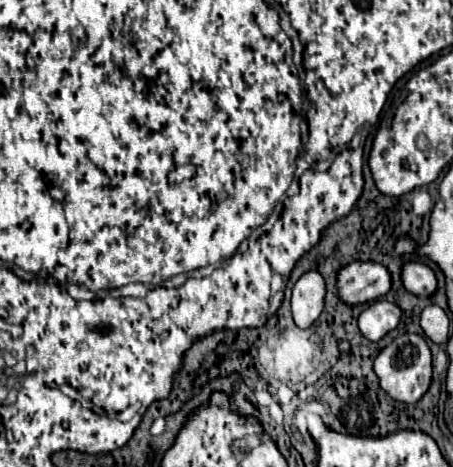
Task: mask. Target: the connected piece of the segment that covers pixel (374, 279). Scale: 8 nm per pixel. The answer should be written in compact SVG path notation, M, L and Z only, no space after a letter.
M353 261L337 271L337 297L349 305L375 301L385 295L389 287L389 271L381 263Z

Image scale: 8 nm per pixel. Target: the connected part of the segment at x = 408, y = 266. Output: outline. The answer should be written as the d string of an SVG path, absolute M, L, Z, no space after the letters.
M419 261L403 263L403 267L401 267L401 281L403 281L403 287L409 293L419 295L419 297L421 295L429 297L437 289L435 273L425 263L419 263Z

